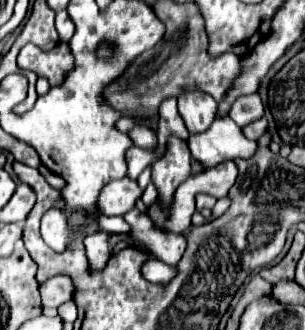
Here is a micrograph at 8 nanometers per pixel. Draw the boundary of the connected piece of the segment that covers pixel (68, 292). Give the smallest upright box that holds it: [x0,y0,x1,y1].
[39,276,75,308]

